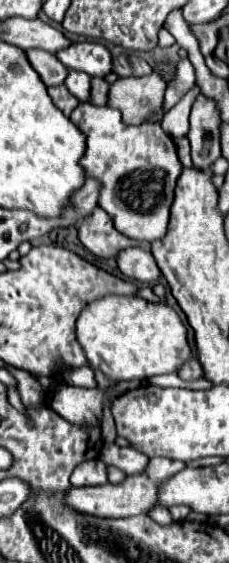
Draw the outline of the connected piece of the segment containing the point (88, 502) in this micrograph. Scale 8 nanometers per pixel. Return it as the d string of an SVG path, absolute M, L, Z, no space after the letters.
M156 457L150 459L150 467L144 475L130 475L124 483L120 485L98 485L98 487L70 487L64 493L64 505L76 513L84 513L84 515L94 515L94 517L132 517L132 515L140 515L146 513L150 507L154 507L158 503L156 497L156 487L160 481L170 479L172 475L176 475L178 471L182 471L186 467L186 463L182 461L172 461L168 457Z

